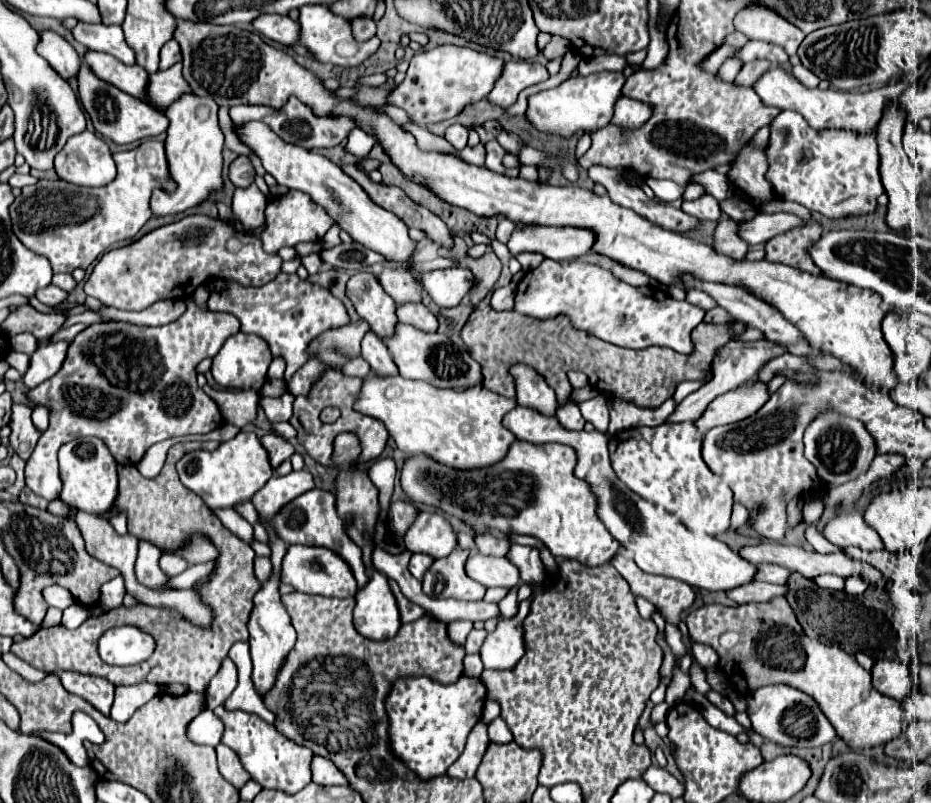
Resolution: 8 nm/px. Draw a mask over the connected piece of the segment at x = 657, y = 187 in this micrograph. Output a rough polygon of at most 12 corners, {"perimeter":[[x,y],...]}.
{"perimeter":[[646,179],[656,199],[672,203],[684,187],[674,181]]}

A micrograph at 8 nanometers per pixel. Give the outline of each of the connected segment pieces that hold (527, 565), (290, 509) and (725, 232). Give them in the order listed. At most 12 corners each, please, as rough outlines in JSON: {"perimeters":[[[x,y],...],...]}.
{"perimeters":[[[510,545],[506,559],[520,571],[522,583],[546,577],[536,547]],[[310,489],[268,523],[286,545],[334,549],[370,581],[330,491]],[[732,219],[720,221],[712,249],[742,261],[748,245],[736,235]]]}

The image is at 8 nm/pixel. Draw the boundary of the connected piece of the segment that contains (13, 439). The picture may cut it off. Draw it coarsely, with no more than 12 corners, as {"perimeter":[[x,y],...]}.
{"perimeter":[[28,405],[12,409],[10,443],[18,455],[34,451],[40,433]]}

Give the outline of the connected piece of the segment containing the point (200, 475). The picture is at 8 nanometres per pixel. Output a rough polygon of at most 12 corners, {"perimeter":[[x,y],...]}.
{"perimeter":[[256,433],[186,453],[180,481],[210,509],[250,501],[274,475]]}

